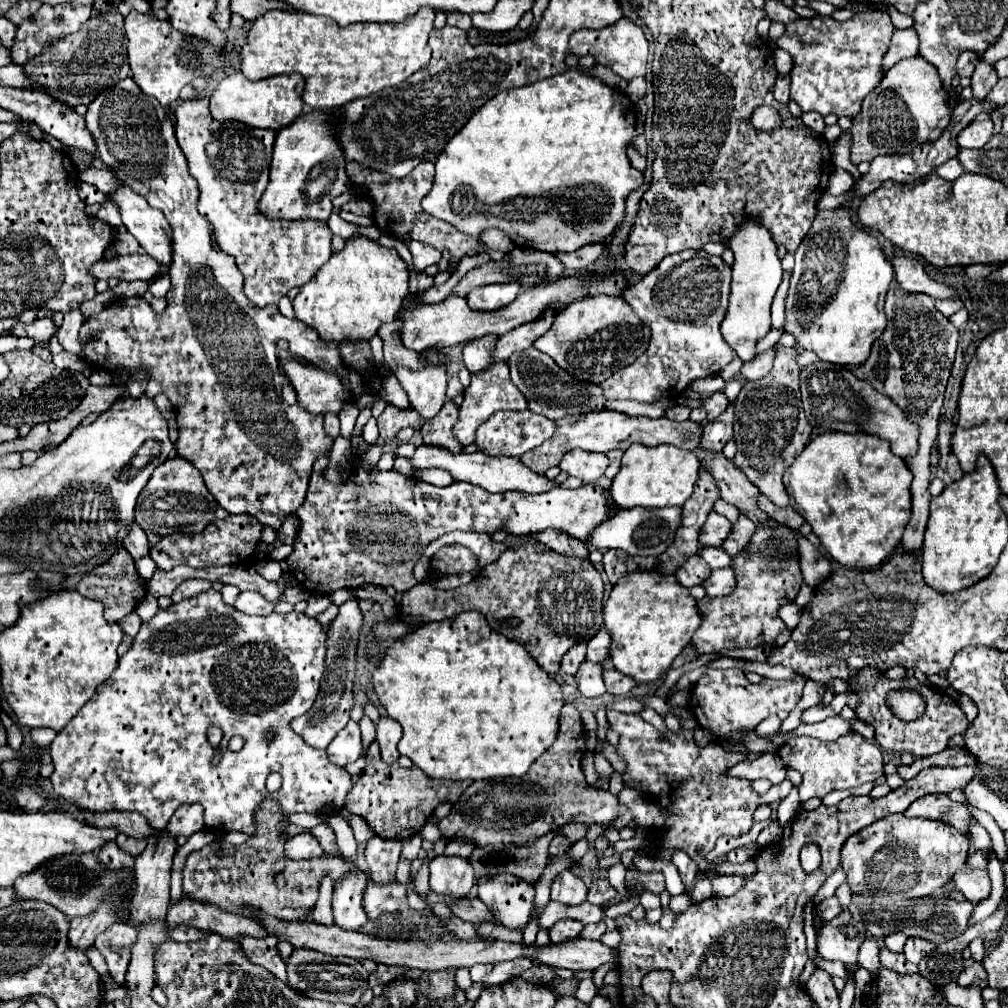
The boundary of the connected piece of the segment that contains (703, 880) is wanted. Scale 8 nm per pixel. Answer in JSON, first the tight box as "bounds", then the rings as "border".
{"bounds":[692,870,712,902],"border":[[[704,870],[704,872],[698,872],[698,880],[694,884],[694,890],[692,890],[692,902],[702,902],[706,898],[712,896],[712,884],[710,884],[710,872]]]}

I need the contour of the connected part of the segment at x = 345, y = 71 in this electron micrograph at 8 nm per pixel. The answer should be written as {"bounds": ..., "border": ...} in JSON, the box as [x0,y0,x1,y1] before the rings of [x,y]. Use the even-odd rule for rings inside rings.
{"bounds":[240,8,434,110],"border":[[[420,8],[416,16],[410,16],[404,22],[361,22],[350,26],[338,26],[334,20],[324,16],[312,16],[306,12],[280,12],[272,10],[252,22],[246,44],[240,48],[240,70],[248,80],[264,80],[284,72],[298,72],[306,78],[306,88],[302,100],[314,110],[332,110],[340,108],[356,98],[370,96],[388,86],[396,86],[412,76],[416,70],[428,64],[430,48],[428,34],[434,28],[434,10]]]}

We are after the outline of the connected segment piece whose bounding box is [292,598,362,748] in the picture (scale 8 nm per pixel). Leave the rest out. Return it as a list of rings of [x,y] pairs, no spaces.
[[[354,598],[354,600],[348,600],[346,604],[340,606],[338,616],[328,630],[326,670],[324,670],[324,676],[322,676],[322,682],[320,682],[320,694],[316,698],[316,704],[306,714],[292,720],[294,732],[298,732],[298,736],[302,736],[302,740],[312,748],[326,748],[330,744],[330,740],[350,720],[354,666],[356,666],[356,638],[358,638],[360,626],[362,626],[362,614],[360,614],[358,602]]]

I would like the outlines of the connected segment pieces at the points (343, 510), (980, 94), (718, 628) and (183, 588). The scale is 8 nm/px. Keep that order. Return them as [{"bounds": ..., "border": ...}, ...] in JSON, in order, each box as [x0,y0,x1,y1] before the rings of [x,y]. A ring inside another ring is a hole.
[{"bounds":[286,456,612,594],"border":[[[322,456],[314,462],[308,494],[304,498],[304,504],[296,510],[300,528],[296,532],[294,552],[286,558],[290,572],[308,592],[330,594],[338,588],[354,590],[364,584],[374,584],[384,588],[392,586],[396,592],[406,592],[418,584],[412,574],[412,568],[422,556],[424,548],[446,532],[474,530],[492,534],[494,530],[506,528],[512,534],[532,534],[554,526],[568,532],[570,536],[576,536],[578,540],[584,540],[584,536],[588,536],[588,532],[592,532],[596,524],[610,520],[608,512],[612,512],[610,492],[602,486],[580,486],[578,490],[556,488],[544,494],[520,494],[520,492],[490,494],[488,490],[474,484],[452,482],[446,488],[438,488],[422,480],[406,478],[394,470],[382,472],[378,468],[358,468],[346,482],[334,486],[324,480],[326,464],[328,456]]]},{"bounds":[970,58,998,100],"border":[[[978,58],[976,70],[972,74],[972,84],[970,84],[974,90],[974,98],[978,98],[978,100],[986,98],[986,94],[992,90],[992,86],[996,82],[998,82],[998,76],[996,76],[994,64],[988,64],[982,58]]]},{"bounds":[692,524,802,654],"border":[[[756,524],[756,532],[744,550],[746,554],[732,558],[736,590],[722,598],[698,600],[702,624],[692,636],[692,644],[696,646],[698,654],[710,654],[722,648],[758,648],[764,644],[772,644],[774,652],[788,642],[792,630],[780,620],[778,608],[794,602],[802,586],[798,536],[798,530],[784,524]]]},{"bounds":[170,578,212,602],"border":[[[188,578],[188,580],[184,580],[184,584],[180,584],[180,588],[176,588],[176,592],[170,598],[172,598],[172,602],[180,602],[180,600],[196,596],[196,594],[200,594],[200,592],[204,592],[208,588],[212,588],[212,584],[208,580]]]}]

